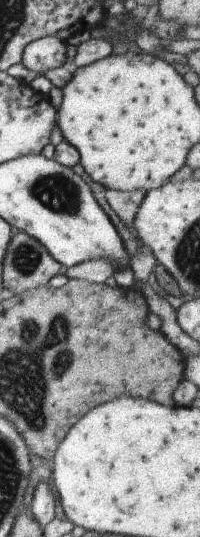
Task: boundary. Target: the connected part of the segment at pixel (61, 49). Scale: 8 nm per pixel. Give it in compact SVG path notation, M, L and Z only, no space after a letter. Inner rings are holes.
M54 36L34 40L24 48L21 63L32 72L46 72L58 68L66 62L69 44Z

